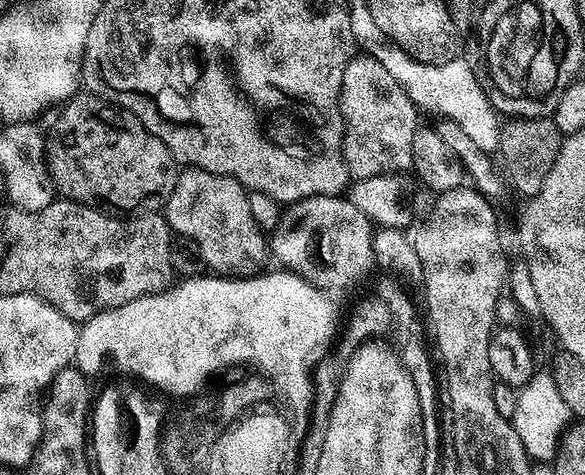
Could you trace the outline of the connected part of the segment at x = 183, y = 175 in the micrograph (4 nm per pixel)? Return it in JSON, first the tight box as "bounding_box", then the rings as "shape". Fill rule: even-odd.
{"bounding_box":[163,168,270,278],"shape":[[[184,168],[176,175],[174,192],[164,206],[163,215],[179,236],[189,237],[202,248],[209,271],[225,278],[253,278],[270,262],[270,246],[265,231],[250,212],[248,191],[241,182],[224,174]]]}

